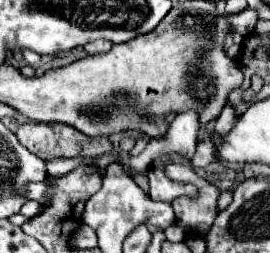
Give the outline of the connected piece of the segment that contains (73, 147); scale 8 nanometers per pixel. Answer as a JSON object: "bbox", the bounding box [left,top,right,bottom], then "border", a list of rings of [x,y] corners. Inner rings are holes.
{"bbox":[17,124,113,160],"border":[[[23,124],[17,130],[19,142],[39,156],[41,160],[49,158],[99,158],[113,150],[113,144],[107,136],[91,138],[67,124]]]}

